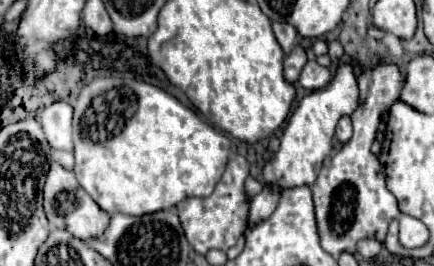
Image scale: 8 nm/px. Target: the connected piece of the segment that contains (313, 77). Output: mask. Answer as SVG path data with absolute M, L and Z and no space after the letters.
M315 60L307 62L301 76L299 76L299 84L305 88L305 90L319 90L319 88L325 88L329 82L331 82L333 74L329 68L323 68L319 66Z

